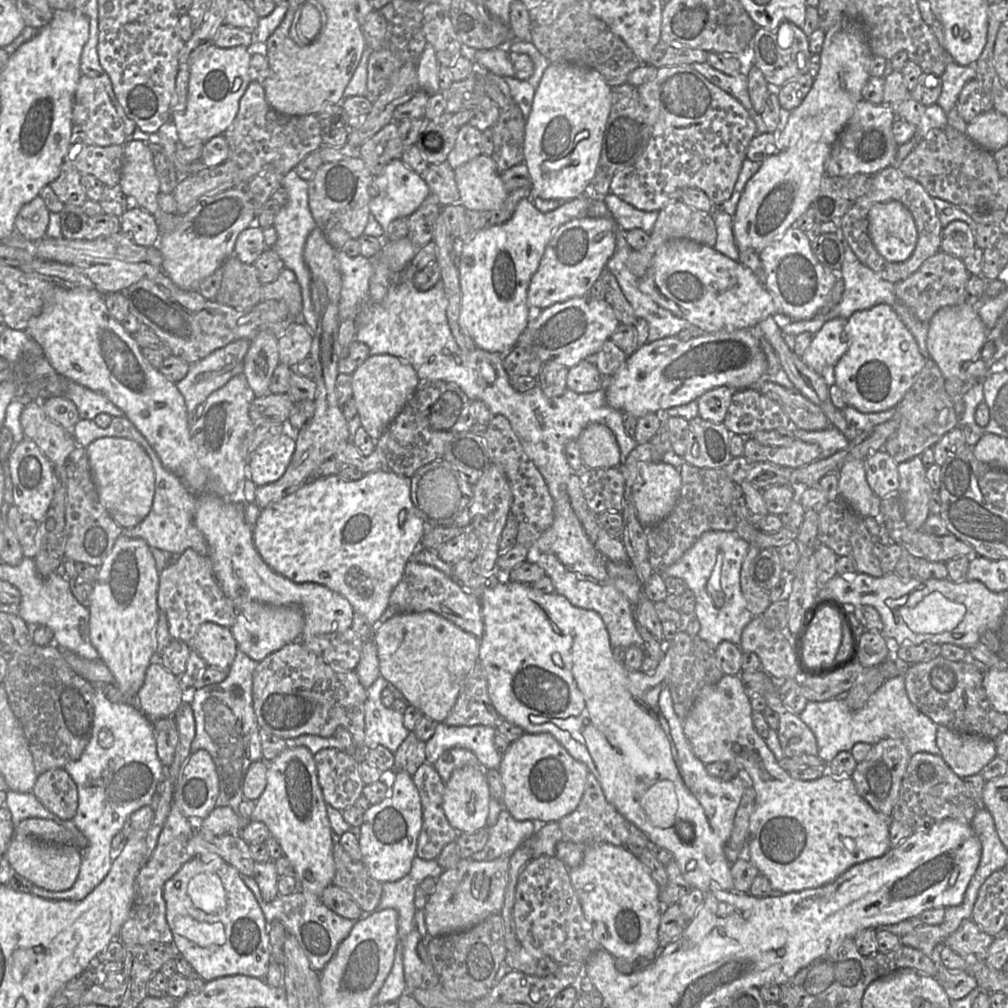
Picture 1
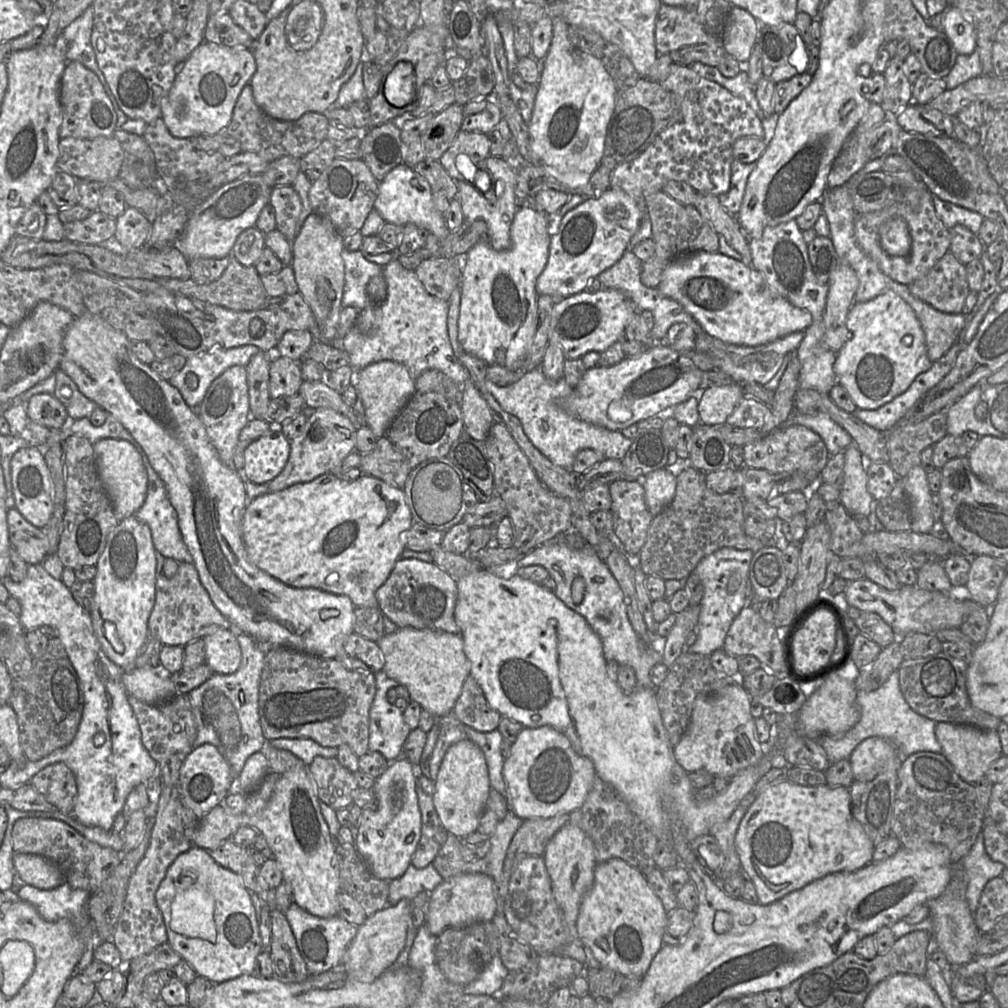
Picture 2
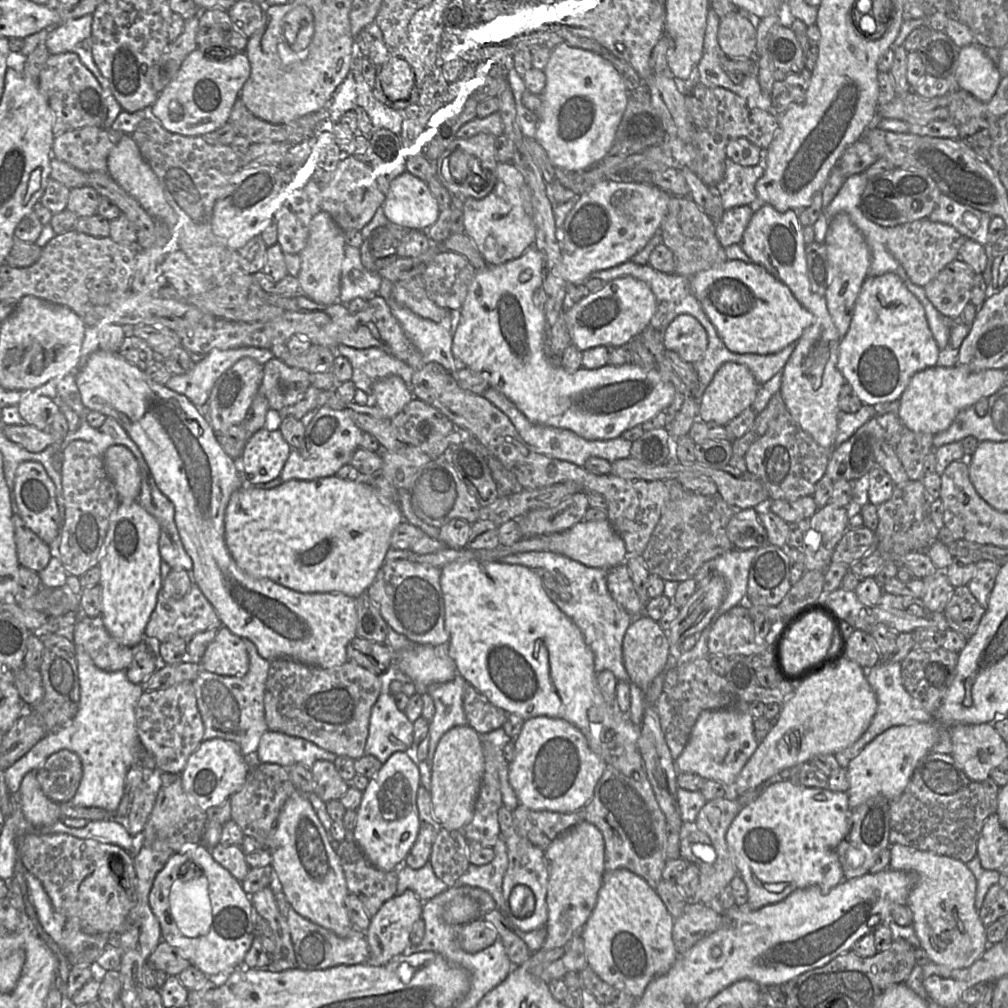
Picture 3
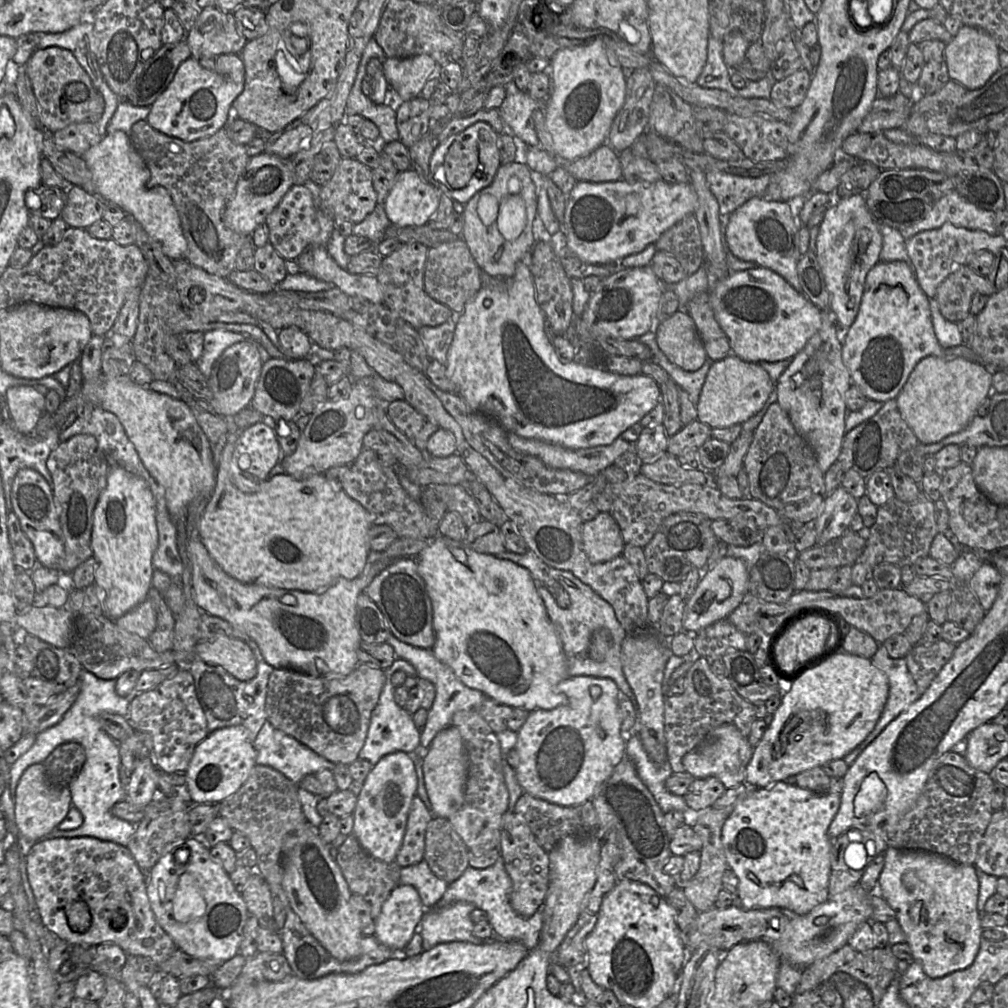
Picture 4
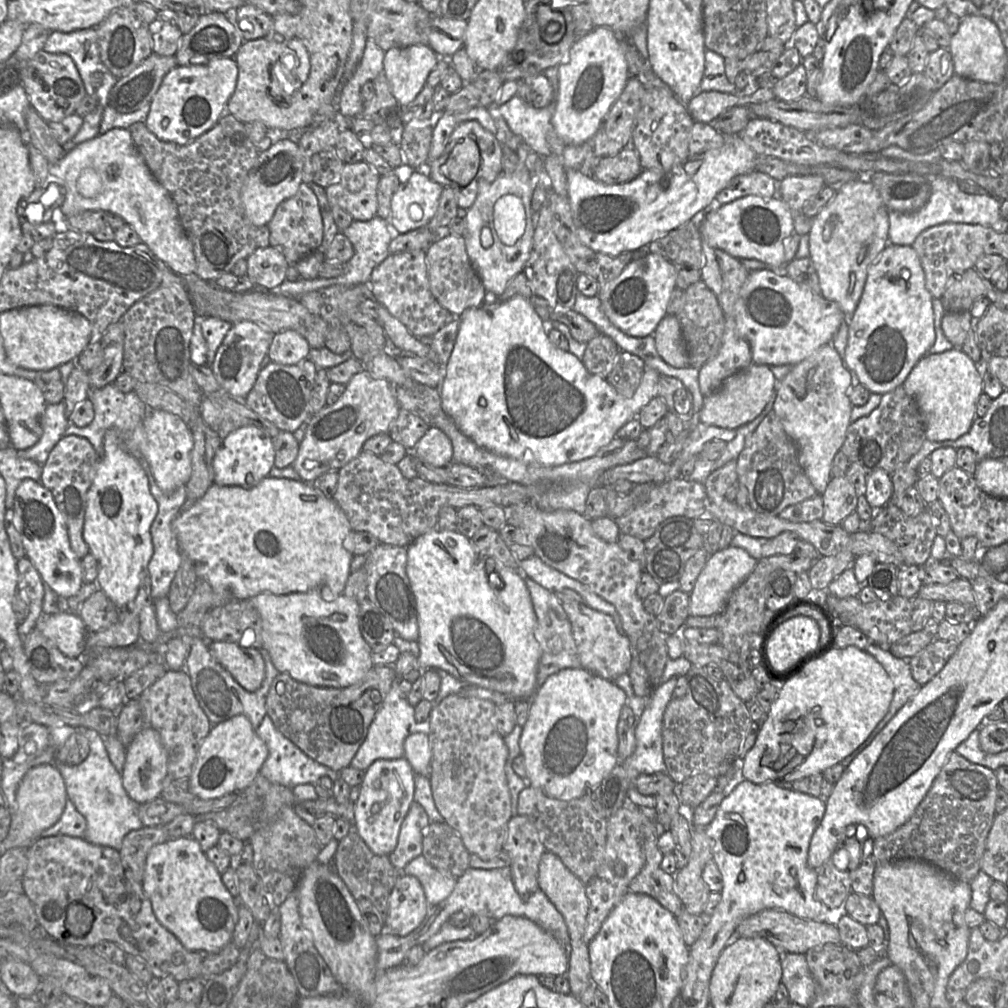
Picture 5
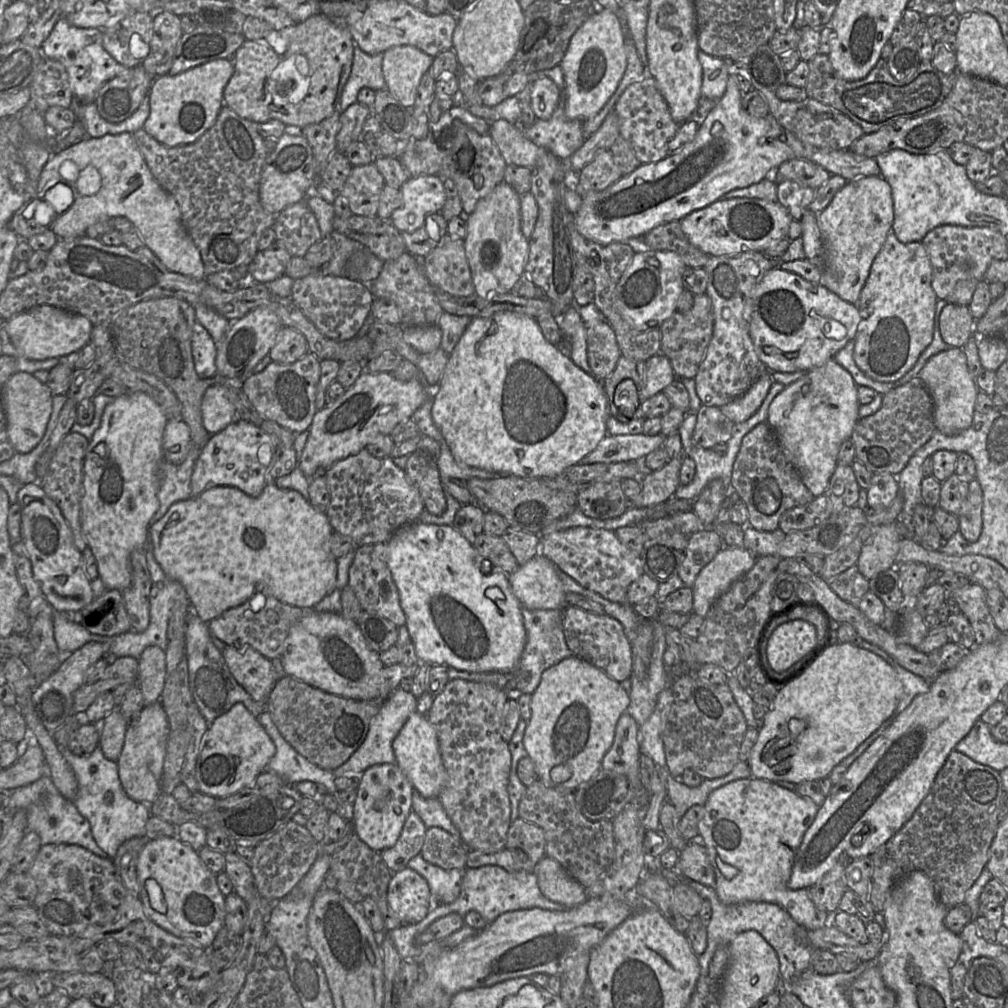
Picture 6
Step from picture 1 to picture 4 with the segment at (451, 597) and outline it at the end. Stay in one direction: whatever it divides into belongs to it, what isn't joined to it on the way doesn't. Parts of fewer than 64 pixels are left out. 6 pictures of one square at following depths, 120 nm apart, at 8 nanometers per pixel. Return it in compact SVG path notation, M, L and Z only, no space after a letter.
M400 557L393 561L372 580L366 594L379 607L395 637L416 647L432 649L435 643L432 603L418 573L415 557Z

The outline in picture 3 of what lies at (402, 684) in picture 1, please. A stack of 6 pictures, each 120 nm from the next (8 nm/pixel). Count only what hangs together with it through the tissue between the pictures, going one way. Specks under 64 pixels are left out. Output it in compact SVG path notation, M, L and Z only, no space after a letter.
M412 644L393 653L393 663L411 679L420 695L430 685L451 681L458 674L447 645Z

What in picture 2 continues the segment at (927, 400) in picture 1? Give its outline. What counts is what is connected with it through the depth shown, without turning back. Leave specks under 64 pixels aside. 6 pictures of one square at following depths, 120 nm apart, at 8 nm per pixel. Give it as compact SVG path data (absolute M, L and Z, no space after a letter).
M941 410L914 424L895 426L887 433L889 465L898 478L921 465L921 453L947 434L947 410Z

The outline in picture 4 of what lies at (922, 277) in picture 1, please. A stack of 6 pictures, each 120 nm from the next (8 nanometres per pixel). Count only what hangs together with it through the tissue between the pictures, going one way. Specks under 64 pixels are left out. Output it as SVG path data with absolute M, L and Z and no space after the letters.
M964 264L940 283L935 298L942 316L951 322L959 323L970 314L974 294L990 297L995 292L996 289L987 277L977 274Z

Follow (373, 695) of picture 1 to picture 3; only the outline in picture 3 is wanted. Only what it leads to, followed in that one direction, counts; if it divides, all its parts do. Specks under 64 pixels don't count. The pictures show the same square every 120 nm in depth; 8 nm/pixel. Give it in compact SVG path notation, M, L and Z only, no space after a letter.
M392 663L390 667L379 675L381 680L380 695L372 707L369 725L369 735L366 741L365 755L376 757L384 764L390 756L395 752L405 752L413 746L413 722L411 722L404 711L400 711L395 704L395 696L390 693L390 683L392 681L400 681L403 684L412 682L396 664Z

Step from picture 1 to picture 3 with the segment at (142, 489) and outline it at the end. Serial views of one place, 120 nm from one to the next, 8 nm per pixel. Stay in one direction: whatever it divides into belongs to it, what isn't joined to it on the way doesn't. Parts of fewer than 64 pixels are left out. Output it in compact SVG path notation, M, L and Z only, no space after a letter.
M114 444L103 453L109 477L116 488L119 503L138 501L140 473L137 459L124 445Z

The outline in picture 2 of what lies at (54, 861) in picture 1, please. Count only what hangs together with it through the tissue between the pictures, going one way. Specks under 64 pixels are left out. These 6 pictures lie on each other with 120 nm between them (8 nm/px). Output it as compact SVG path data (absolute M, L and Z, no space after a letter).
M15 852L13 865L24 883L38 889L50 890L65 882L59 866L39 855Z

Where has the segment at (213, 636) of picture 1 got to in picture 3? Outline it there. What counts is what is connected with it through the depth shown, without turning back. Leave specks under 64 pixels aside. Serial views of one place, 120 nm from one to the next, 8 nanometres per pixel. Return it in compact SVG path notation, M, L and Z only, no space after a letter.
M224 625L217 630L199 664L208 672L234 677L243 677L250 665L243 639Z

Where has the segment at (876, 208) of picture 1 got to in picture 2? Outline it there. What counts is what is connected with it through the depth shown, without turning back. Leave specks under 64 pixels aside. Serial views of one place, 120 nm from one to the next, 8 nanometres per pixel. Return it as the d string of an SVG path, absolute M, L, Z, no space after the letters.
M893 218L879 228L880 245L891 256L905 256L910 252L912 239L906 221Z

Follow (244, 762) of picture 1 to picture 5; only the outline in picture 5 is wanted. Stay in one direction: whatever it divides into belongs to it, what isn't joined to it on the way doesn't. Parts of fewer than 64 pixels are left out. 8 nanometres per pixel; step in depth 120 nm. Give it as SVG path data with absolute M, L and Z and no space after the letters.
M193 638L190 653L185 661L185 670L190 677L194 695L211 725L216 725L237 715L244 715L249 719L252 727L257 730L263 718L267 715L267 695L279 671L272 663L269 652L263 647L258 650L265 662L265 678L257 691L248 692L213 657L205 638Z

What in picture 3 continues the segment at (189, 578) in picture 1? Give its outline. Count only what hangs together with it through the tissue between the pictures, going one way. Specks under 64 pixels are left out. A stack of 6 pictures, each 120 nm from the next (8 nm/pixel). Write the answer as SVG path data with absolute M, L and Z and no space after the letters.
M191 583L190 589L181 599L166 596L162 589L159 590L156 606L149 618L144 634L150 649L158 657L160 642L167 641L169 637L181 637L184 640L189 640L199 632L219 629L222 625L215 609L197 583Z

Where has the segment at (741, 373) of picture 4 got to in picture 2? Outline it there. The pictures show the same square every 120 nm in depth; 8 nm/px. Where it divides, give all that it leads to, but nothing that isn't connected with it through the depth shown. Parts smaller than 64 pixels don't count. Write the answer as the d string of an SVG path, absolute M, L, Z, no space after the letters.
M739 383L704 389L698 403L700 422L709 426L724 424L744 397L745 394Z

